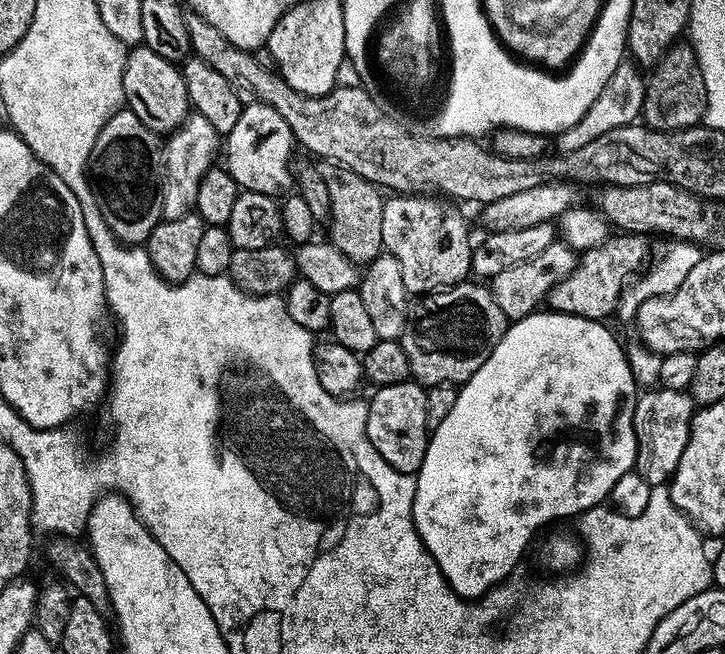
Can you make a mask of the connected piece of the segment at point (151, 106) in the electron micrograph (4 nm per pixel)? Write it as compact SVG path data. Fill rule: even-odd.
M136 46L128 52L122 74L123 103L127 111L138 114L152 132L170 134L189 115L184 73L173 61L154 54L154 50Z

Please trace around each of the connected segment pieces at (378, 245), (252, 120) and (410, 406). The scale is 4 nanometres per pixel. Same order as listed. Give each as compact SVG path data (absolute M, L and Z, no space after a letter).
M324 162L319 165L319 170L326 182L326 190L330 190L332 219L326 224L326 228L328 228L327 239L357 266L367 265L369 260L380 255L384 247L382 242L382 210L384 209L385 197L382 195L381 189L377 185L371 184L366 178L354 174L354 170L342 167L341 164Z
M249 101L233 130L225 135L222 160L224 156L224 167L243 191L264 193L274 198L293 187L292 148L292 131L286 120L272 106L260 101Z
M411 379L394 386L376 388L373 393L372 400L367 401L366 434L374 450L378 450L378 454L382 454L382 458L386 458L396 472L419 472L430 439L425 385Z

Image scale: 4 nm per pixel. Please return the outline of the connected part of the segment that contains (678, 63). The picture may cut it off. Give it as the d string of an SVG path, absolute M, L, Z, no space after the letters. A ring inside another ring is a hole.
M691 43L673 44L651 72L644 86L643 123L659 132L677 132L697 127L704 120L706 82L702 82L702 70Z

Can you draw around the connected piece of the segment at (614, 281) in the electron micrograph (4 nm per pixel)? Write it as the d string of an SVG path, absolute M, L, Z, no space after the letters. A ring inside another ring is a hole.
M612 234L602 246L579 253L574 270L548 291L547 307L553 312L565 312L587 320L607 321L607 316L617 311L625 288L645 267L649 259L648 240L644 234Z

